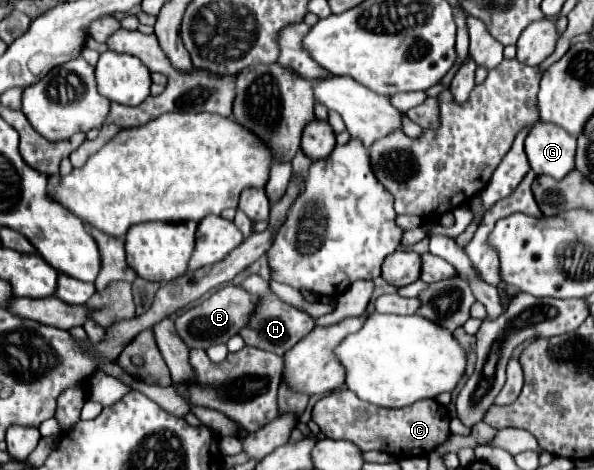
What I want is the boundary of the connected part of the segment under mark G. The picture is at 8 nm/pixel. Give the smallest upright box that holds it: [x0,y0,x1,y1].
[526,123,576,179]

